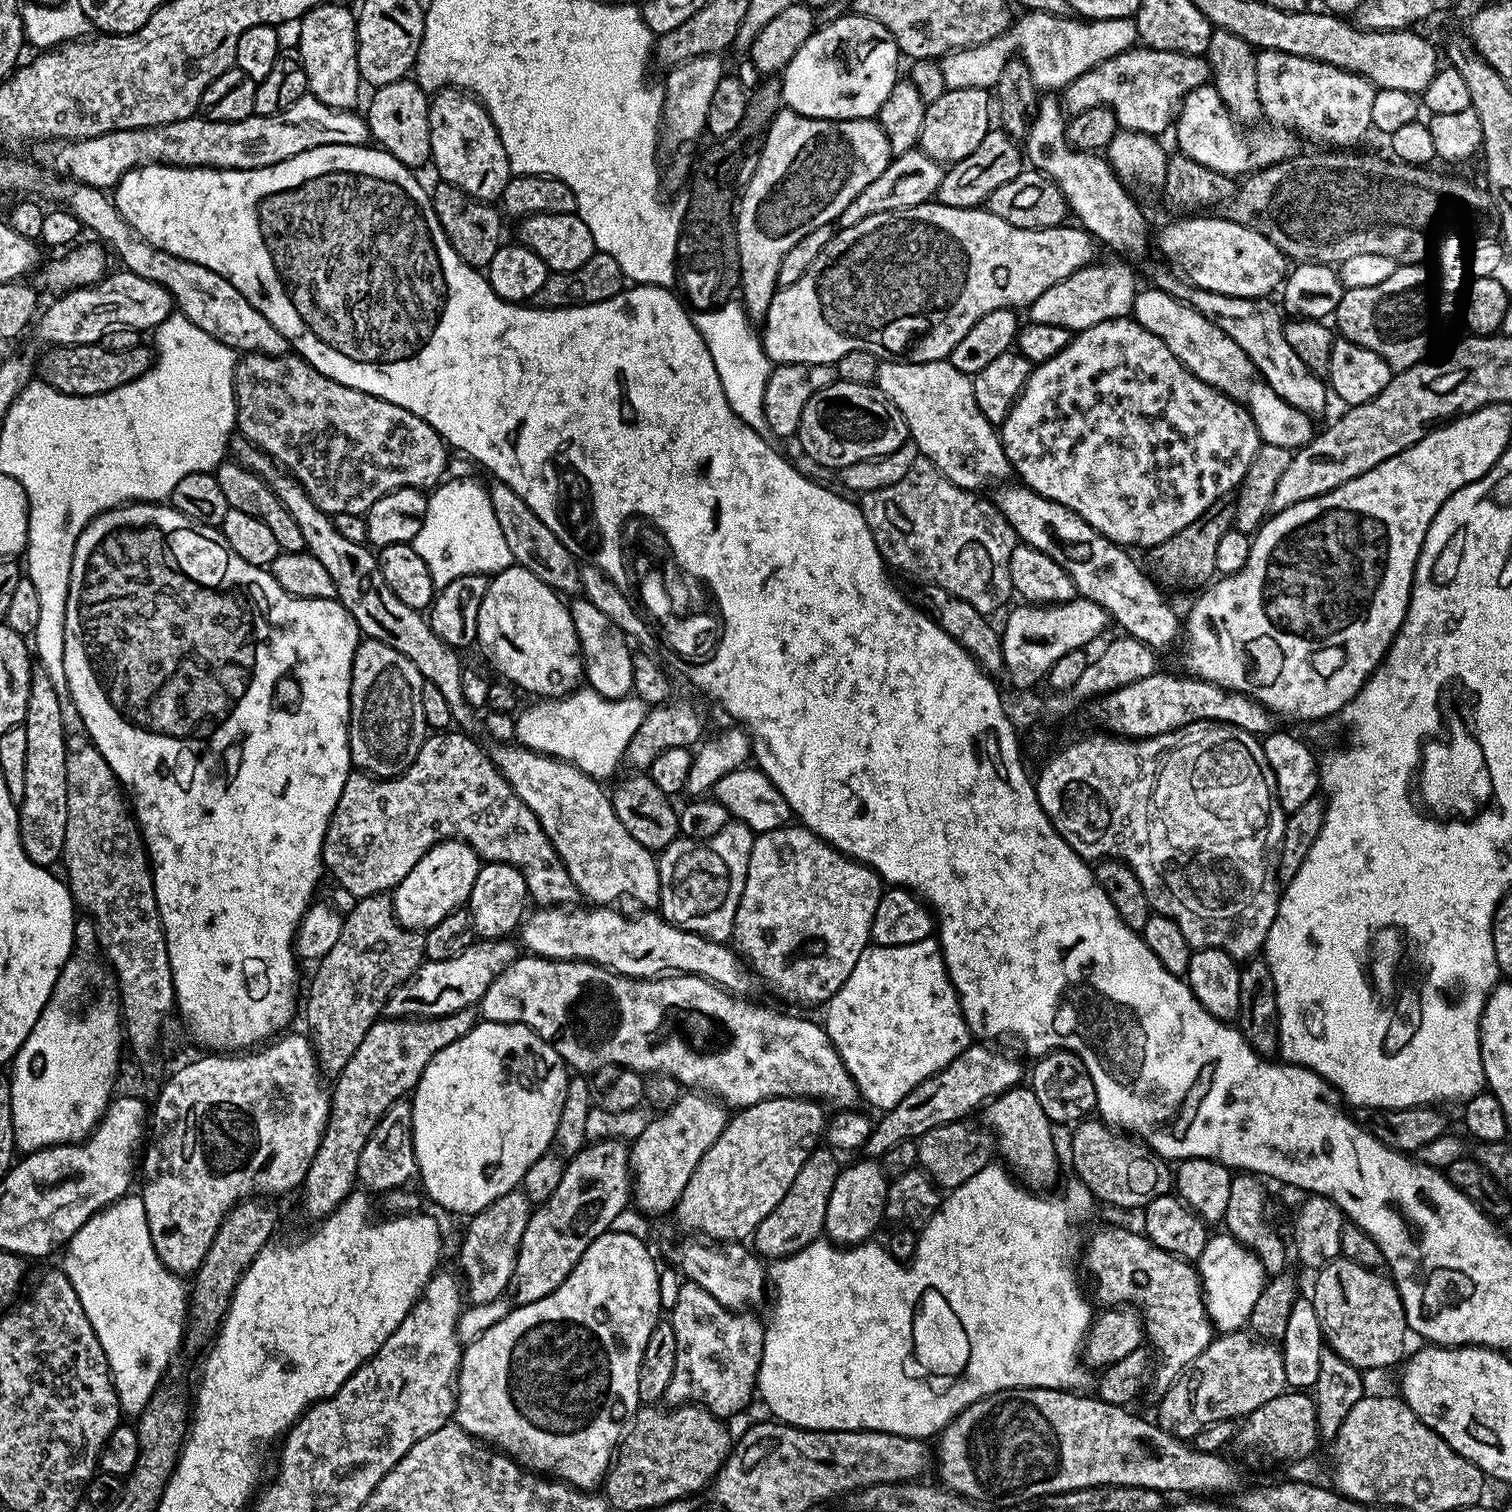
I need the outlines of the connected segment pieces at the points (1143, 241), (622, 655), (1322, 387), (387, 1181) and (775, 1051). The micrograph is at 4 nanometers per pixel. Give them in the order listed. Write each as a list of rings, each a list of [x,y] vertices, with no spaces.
[[[1044,98],[1039,101],[1039,111],[1036,112],[1035,115],[1031,117],[1030,123],[1027,125],[1027,128],[1026,128],[1026,131],[1028,130],[1028,148],[1026,144],[1027,163],[1031,165],[1033,169],[1043,172],[1044,175],[1051,176],[1052,179],[1055,180],[1057,184],[1059,184],[1060,188],[1064,192],[1064,199],[1067,200],[1068,202],[1068,207],[1070,209],[1071,215],[1073,217],[1076,215],[1077,218],[1080,219],[1080,220],[1077,220],[1079,227],[1083,228],[1085,232],[1095,237],[1095,239],[1099,241],[1099,243],[1101,240],[1102,243],[1109,244],[1109,246],[1112,247],[1114,251],[1116,251],[1113,253],[1124,254],[1120,252],[1126,252],[1130,256],[1128,258],[1131,261],[1133,261],[1135,265],[1139,266],[1139,264],[1146,263],[1148,260],[1148,251],[1150,251],[1151,248],[1153,251],[1154,244],[1153,244],[1153,241],[1152,241],[1152,244],[1150,241],[1148,241],[1148,220],[1146,217],[1144,217],[1143,210],[1140,209],[1139,206],[1136,205],[1135,202],[1132,201],[1130,197],[1128,197],[1129,189],[1126,187],[1126,185],[1124,185],[1124,183],[1122,183],[1122,181],[1120,181],[1120,179],[1118,179],[1118,177],[1116,176],[1116,173],[1112,171],[1112,165],[1108,163],[1107,159],[1105,159],[1103,155],[1097,154],[1095,151],[1092,151],[1092,150],[1077,150],[1075,147],[1069,146],[1066,143],[1066,128],[1064,132],[1065,109],[1062,107],[1062,104],[1061,104],[1061,108],[1062,109],[1060,109],[1059,102],[1056,100],[1046,100],[1046,98]]]
[[[583,598],[571,601],[570,611],[574,630],[578,634],[580,643],[580,655],[584,658],[584,680],[587,687],[592,688],[598,694],[602,694],[607,700],[622,700],[626,696],[633,695],[632,683],[634,682],[634,653],[633,645],[627,636],[594,602]]]
[[[1192,288],[1189,293],[1189,296],[1186,296],[1187,303],[1191,304],[1196,311],[1201,312],[1207,320],[1217,324],[1247,354],[1257,370],[1259,379],[1265,380],[1270,386],[1270,390],[1274,390],[1274,394],[1278,394],[1278,398],[1286,398],[1286,402],[1290,402],[1290,406],[1302,410],[1310,417],[1319,417],[1319,412],[1328,404],[1328,396],[1330,400],[1329,385],[1317,373],[1312,372],[1310,366],[1306,366],[1306,362],[1302,362],[1302,358],[1298,358],[1298,354],[1294,354],[1294,346],[1290,346],[1290,342],[1286,342],[1284,333],[1286,320],[1285,317],[1280,317],[1282,308],[1277,301],[1276,305],[1272,298],[1238,298],[1226,294],[1204,292],[1201,288]]]
[[[403,1099],[394,1102],[394,1106],[390,1106],[390,1110],[382,1114],[370,1138],[366,1138],[362,1154],[358,1154],[356,1179],[361,1185],[365,1184],[363,1187],[369,1193],[379,1194],[386,1190],[409,1187],[419,1175],[418,1158],[414,1154],[412,1141],[412,1105],[407,1099]]]
[[[756,1002],[752,1003],[752,1012],[748,1012],[748,1016],[744,1016],[744,1012],[736,1012],[736,1016],[732,1016],[732,1012],[736,1012],[736,1008],[728,1004],[728,1016],[724,1016],[724,1020],[728,1020],[728,1032],[732,1032],[732,1044],[728,1044],[724,1052],[712,1052],[712,1056],[704,1056],[704,1052],[692,1052],[692,1044],[684,1044],[680,1036],[672,1036],[672,1040],[664,1044],[664,1056],[660,1056],[660,1064],[664,1064],[668,1074],[682,1086],[703,1090],[719,1098],[732,1110],[749,1108],[775,1096],[799,1096],[825,1105],[833,1104],[831,1107],[836,1110],[852,1110],[859,1105],[856,1103],[861,1103],[859,1089],[819,1023],[816,1025],[814,1021],[803,1020],[800,1016],[783,1016]]]

